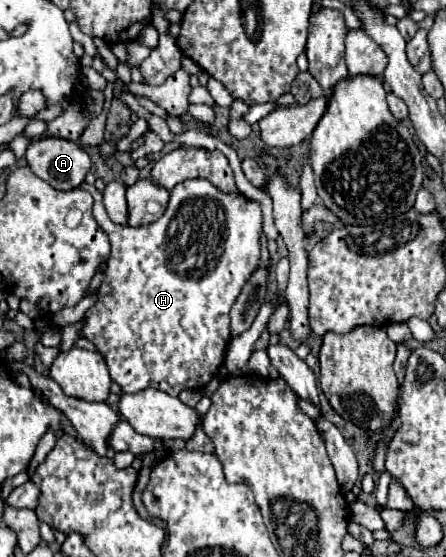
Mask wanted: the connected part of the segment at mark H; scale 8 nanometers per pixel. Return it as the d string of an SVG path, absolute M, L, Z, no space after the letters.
M186 179L182 183L178 183L172 191L170 191L170 203L164 211L164 215L148 225L148 227L140 227L140 229L132 229L128 225L116 225L110 221L110 217L106 215L106 209L102 205L102 193L94 187L94 185L80 185L80 188L86 189L92 193L94 197L94 217L98 221L98 225L102 227L102 231L108 235L110 245L112 245L112 253L110 259L106 261L106 271L104 271L104 281L98 289L98 299L96 303L86 311L84 319L82 319L82 329L80 329L80 337L86 337L88 341L94 343L94 347L102 353L110 377L114 383L118 383L122 387L124 393L136 393L140 389L146 387L156 387L160 391L166 391L168 395L178 395L184 389L204 389L212 377L216 375L218 367L224 361L224 353L230 341L230 307L236 301L242 285L248 281L248 277L252 275L252 271L258 267L260 261L260 233L262 233L262 211L260 205L256 201L250 201L242 195L226 195L220 189L216 189L210 181L206 179Z

